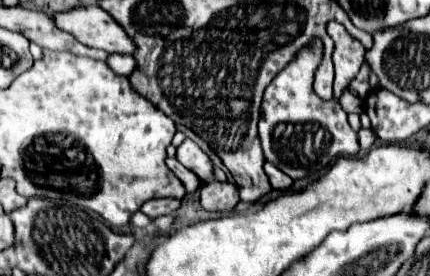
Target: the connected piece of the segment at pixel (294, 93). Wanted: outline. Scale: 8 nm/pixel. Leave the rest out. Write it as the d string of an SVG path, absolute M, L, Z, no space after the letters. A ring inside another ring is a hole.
M314 39L308 47L300 49L296 53L296 59L292 59L292 63L288 63L272 79L272 83L266 87L264 99L262 99L258 135L260 135L264 157L266 157L266 161L274 163L280 171L288 173L292 179L302 179L302 177L306 177L306 175L310 175L314 171L320 171L320 169L328 167L338 157L354 157L360 151L356 131L348 125L348 115L344 113L340 103L334 101L334 99L324 101L312 89L314 71L320 65L320 59L322 59L322 43L320 43L320 39Z

